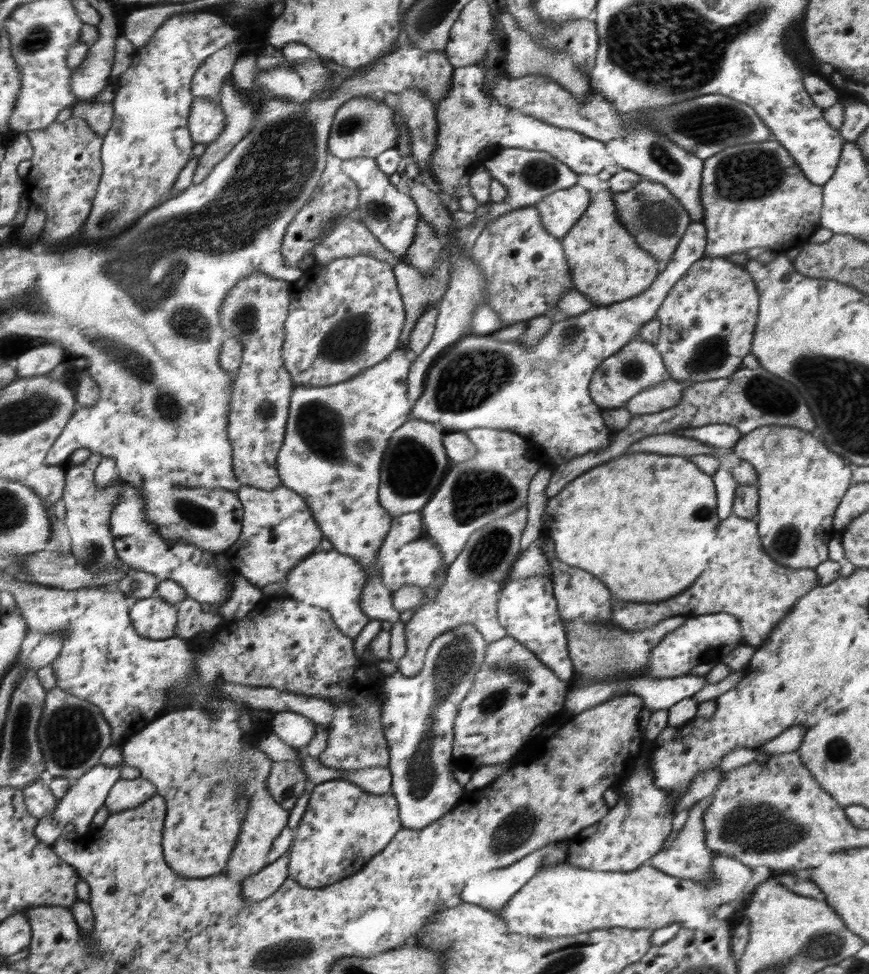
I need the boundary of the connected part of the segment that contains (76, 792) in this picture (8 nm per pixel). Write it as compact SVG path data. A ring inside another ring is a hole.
M98 763L95 767L92 767L90 771L77 779L74 786L66 791L66 794L63 794L57 799L53 811L39 818L38 826L35 828L36 835L39 839L46 844L56 843L64 836L62 829L66 824L70 824L70 822L72 822L80 832L92 826L94 814L105 805L105 800L110 794L111 789L115 787L116 783L119 783L119 779L122 778L121 770L124 766L124 763L121 763L117 767L108 767L102 763Z

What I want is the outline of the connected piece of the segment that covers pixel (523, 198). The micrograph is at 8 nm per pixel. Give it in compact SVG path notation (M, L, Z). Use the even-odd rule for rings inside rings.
M502 148L483 159L484 165L494 180L507 190L505 199L490 202L487 218L493 221L508 212L524 207L534 207L537 202L558 190L576 185L578 173L545 151L530 151L524 148Z

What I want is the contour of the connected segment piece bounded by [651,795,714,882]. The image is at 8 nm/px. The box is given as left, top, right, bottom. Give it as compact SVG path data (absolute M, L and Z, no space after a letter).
M713 796L698 800L689 810L688 819L683 828L678 832L672 843L672 847L666 851L656 853L656 857L652 859L652 866L659 871L675 876L676 878L687 878L696 882L703 882L711 873L713 854L707 849L705 843L705 830L703 823L704 813L707 811L709 804L712 802Z

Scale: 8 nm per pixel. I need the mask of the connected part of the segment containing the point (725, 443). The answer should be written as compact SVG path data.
M711 424L698 428L676 429L672 434L694 439L702 442L702 444L714 446L714 448L733 447L741 437L737 428L727 424Z

